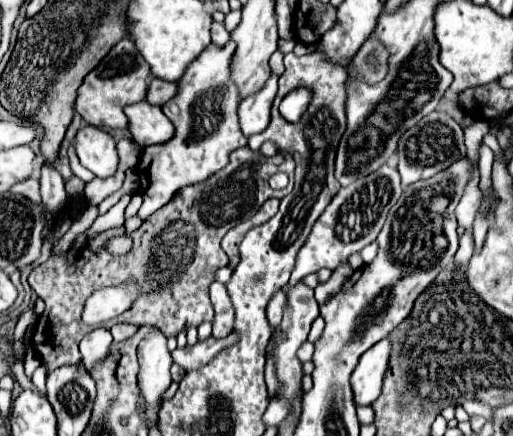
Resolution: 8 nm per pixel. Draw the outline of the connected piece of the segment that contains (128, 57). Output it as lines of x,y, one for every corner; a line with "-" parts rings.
126,36
84,78
82,86
78,88
76,112
88,124
92,124
96,128
104,128
104,130
110,130
110,128
126,128
128,126
128,118
124,116
122,108
128,106
128,104
136,104
136,102
144,100
150,80
152,80
150,66
146,66
146,60
140,56
140,52
136,50
134,42

